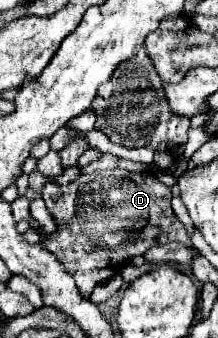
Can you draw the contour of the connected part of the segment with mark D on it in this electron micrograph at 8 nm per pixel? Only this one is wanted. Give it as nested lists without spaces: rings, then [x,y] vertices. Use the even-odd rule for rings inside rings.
[[[99,171],[99,173],[95,173],[93,177],[91,175],[81,175],[81,177],[77,177],[73,183],[69,183],[69,185],[55,185],[55,183],[45,183],[43,185],[43,199],[45,199],[45,205],[47,205],[47,209],[49,209],[49,213],[53,215],[53,219],[55,219],[55,223],[57,223],[57,231],[53,233],[53,235],[47,235],[45,237],[45,241],[43,241],[43,245],[65,265],[65,269],[67,269],[67,273],[69,275],[73,275],[73,279],[75,279],[75,283],[77,283],[77,289],[79,289],[79,293],[83,295],[83,299],[89,299],[89,295],[93,293],[93,289],[95,289],[95,285],[101,285],[101,283],[105,283],[105,281],[109,281],[117,271],[121,271],[123,267],[121,265],[125,265],[131,257],[137,257],[137,255],[143,255],[149,247],[153,247],[153,245],[159,245],[159,243],[169,243],[169,241],[179,241],[179,243],[185,243],[185,245],[191,245],[191,239],[189,239],[189,235],[187,235],[187,231],[185,231],[185,227],[183,227],[183,223],[173,215],[173,211],[169,209],[169,201],[171,201],[171,189],[167,187],[167,185],[163,185],[157,177],[153,177],[153,175],[147,175],[147,173],[139,173],[139,171]],[[93,211],[107,211],[107,217],[109,217],[109,211],[111,211],[111,215],[117,215],[117,221],[113,219],[111,223],[107,221],[107,223],[103,223],[101,225],[101,247],[97,247],[97,245],[93,245]]]

